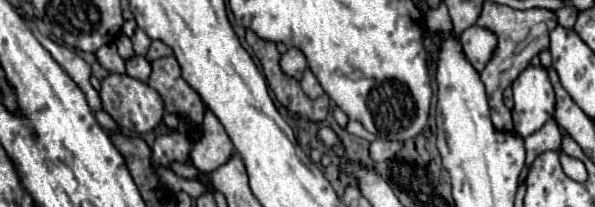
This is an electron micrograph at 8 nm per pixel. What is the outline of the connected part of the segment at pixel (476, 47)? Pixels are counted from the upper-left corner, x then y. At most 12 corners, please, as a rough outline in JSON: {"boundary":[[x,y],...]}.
{"boundary":[[490,29],[462,31],[464,55],[478,71],[498,45]]}

